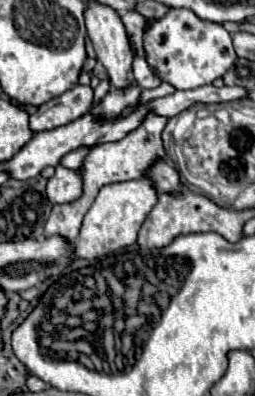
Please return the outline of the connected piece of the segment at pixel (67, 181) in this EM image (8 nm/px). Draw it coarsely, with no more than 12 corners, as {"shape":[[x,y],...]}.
{"shape":[[56,166],[46,196],[66,204],[82,194],[82,180],[74,170]]}

